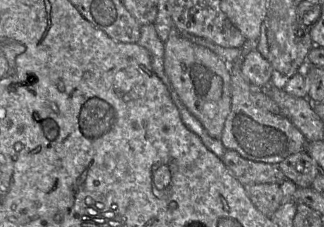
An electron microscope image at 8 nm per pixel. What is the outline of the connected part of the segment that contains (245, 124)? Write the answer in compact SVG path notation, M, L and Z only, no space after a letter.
M246 40L242 46L240 56L229 65L231 77L231 108L226 117L222 134L219 139L226 149L238 152L243 158L257 162L278 164L287 156L305 151L308 141L287 117L272 114L259 108L252 102L251 91L252 89L258 88L253 88L248 80L242 75L241 66L246 54L252 50L256 50L256 47L257 40Z

